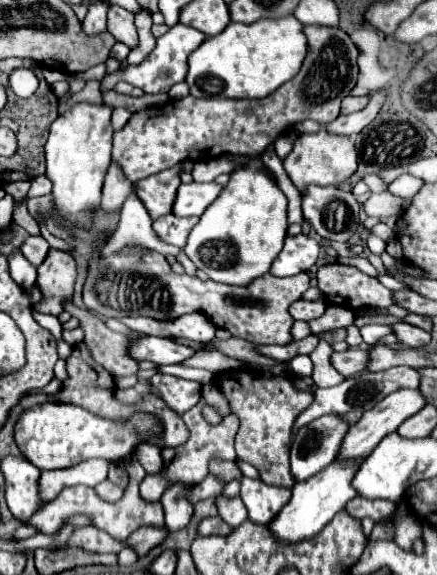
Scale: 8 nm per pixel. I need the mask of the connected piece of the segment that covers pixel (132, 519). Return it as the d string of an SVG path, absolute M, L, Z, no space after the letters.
M131 453L127 459L123 459L123 467L125 471L129 471L129 487L125 489L125 495L117 501L117 503L105 503L101 501L95 491L91 487L85 487L85 485L75 485L75 487L67 487L63 489L53 501L45 503L43 509L33 515L33 519L29 521L31 525L35 525L41 533L55 533L69 517L73 515L85 515L91 519L91 525L107 531L109 535L113 535L115 539L119 541L125 541L135 529L143 527L143 525L153 525L153 527L165 527L165 521L163 521L163 507L159 501L145 501L141 495L139 495L139 485L145 477L145 469L141 467L139 459L135 453Z

